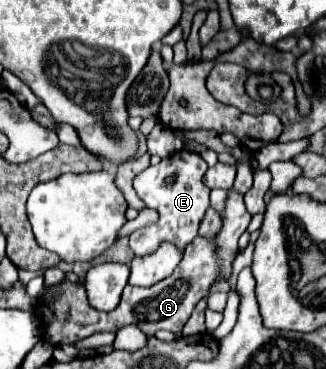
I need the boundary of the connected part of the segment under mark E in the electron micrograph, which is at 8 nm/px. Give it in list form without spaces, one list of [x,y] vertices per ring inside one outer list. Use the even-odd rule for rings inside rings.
[[[182,149],[166,159],[162,159],[158,165],[150,165],[146,171],[142,171],[134,179],[134,189],[138,197],[144,201],[146,209],[158,211],[158,221],[152,225],[146,225],[130,235],[130,247],[136,255],[146,255],[152,253],[162,241],[170,241],[178,245],[178,249],[184,249],[196,235],[198,235],[198,225],[210,207],[210,189],[202,183],[202,177],[206,173],[208,165],[206,161],[188,149]],[[174,177],[172,183],[168,179]]]

